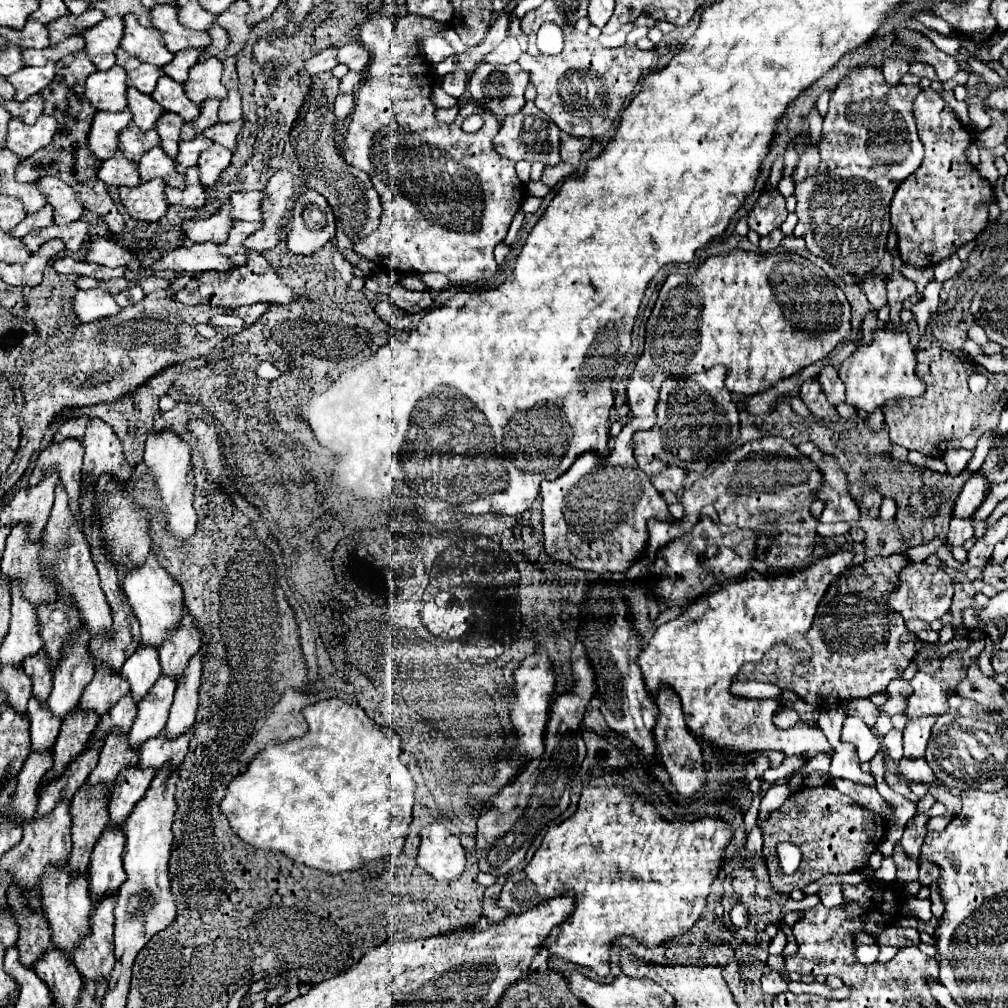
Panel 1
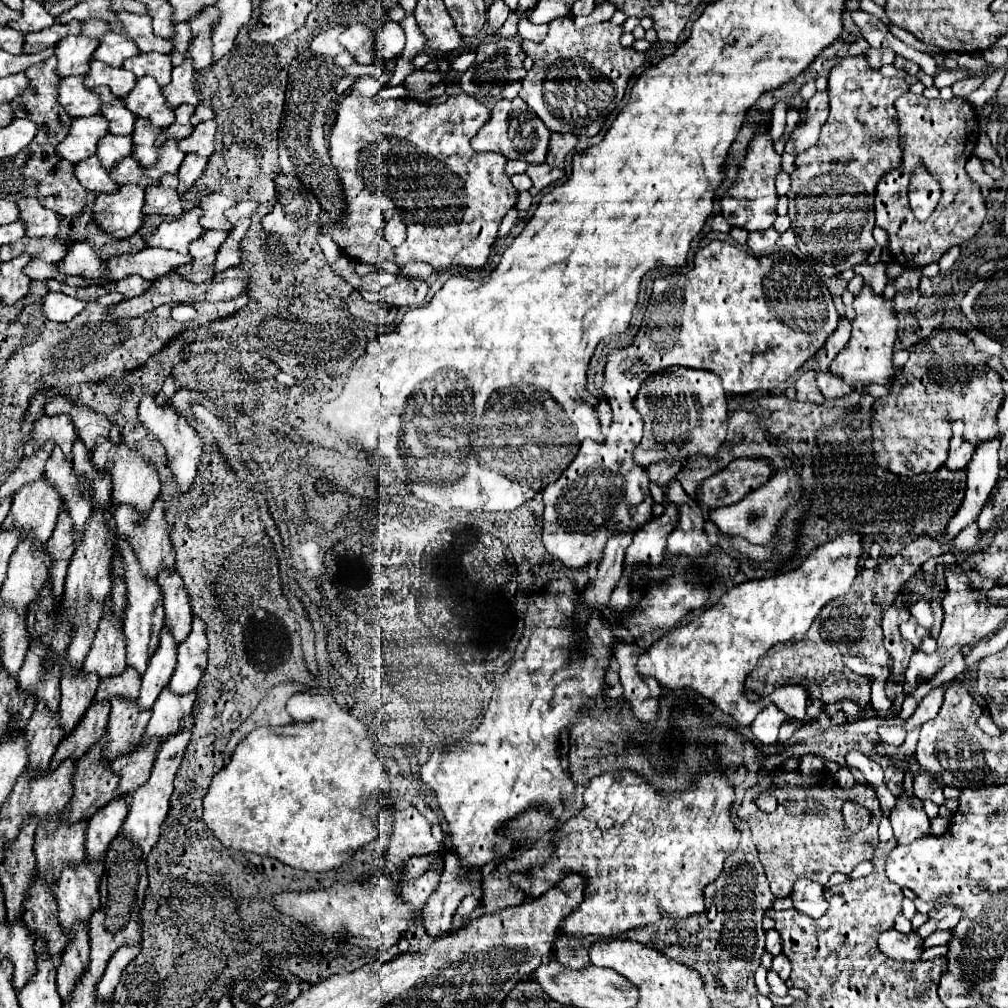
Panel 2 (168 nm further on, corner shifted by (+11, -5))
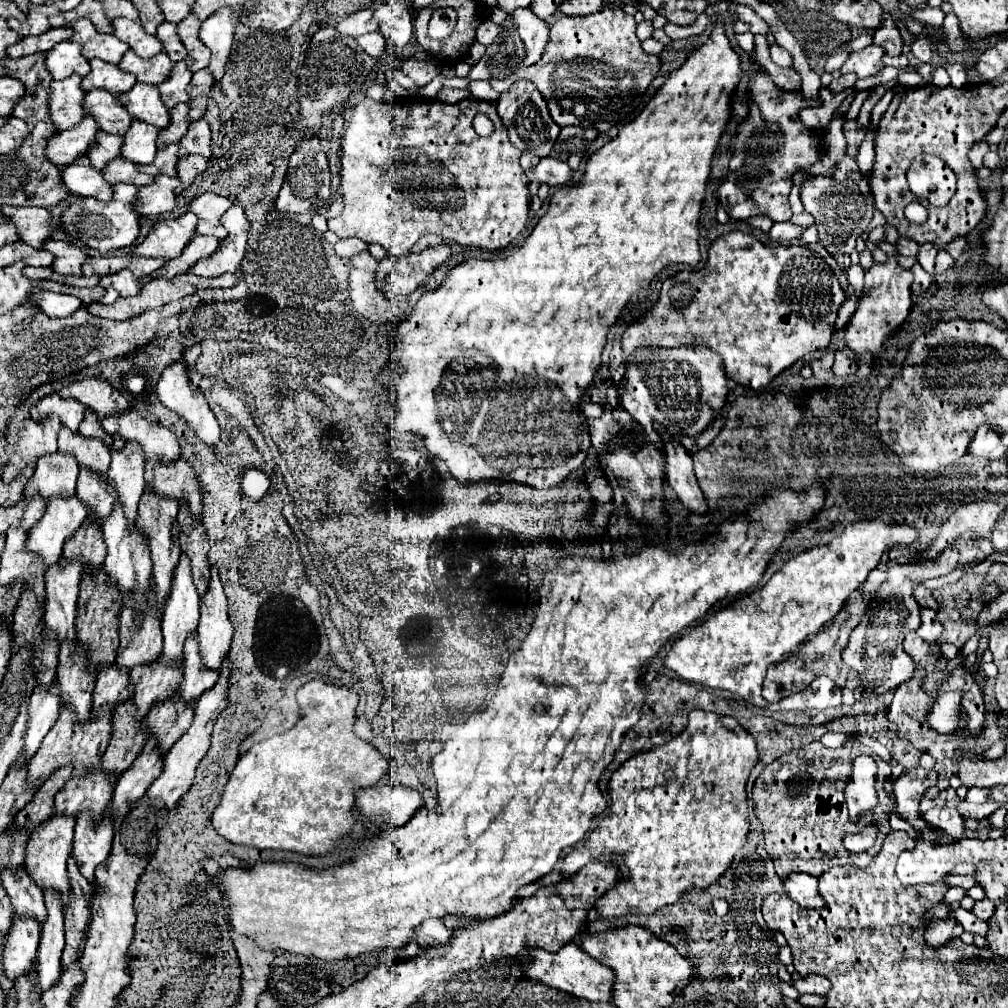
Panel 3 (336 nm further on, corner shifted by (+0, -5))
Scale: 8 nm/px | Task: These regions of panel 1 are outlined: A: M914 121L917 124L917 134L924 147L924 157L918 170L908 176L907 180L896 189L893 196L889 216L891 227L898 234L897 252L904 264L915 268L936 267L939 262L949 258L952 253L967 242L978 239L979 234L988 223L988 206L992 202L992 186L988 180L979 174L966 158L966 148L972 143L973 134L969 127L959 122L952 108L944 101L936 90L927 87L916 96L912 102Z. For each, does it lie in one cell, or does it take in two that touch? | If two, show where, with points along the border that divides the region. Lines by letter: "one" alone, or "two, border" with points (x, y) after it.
A: one

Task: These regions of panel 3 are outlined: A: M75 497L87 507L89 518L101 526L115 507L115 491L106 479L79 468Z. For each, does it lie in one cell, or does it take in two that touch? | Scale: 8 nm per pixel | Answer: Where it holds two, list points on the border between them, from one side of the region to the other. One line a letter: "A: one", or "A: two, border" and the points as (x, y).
A: one

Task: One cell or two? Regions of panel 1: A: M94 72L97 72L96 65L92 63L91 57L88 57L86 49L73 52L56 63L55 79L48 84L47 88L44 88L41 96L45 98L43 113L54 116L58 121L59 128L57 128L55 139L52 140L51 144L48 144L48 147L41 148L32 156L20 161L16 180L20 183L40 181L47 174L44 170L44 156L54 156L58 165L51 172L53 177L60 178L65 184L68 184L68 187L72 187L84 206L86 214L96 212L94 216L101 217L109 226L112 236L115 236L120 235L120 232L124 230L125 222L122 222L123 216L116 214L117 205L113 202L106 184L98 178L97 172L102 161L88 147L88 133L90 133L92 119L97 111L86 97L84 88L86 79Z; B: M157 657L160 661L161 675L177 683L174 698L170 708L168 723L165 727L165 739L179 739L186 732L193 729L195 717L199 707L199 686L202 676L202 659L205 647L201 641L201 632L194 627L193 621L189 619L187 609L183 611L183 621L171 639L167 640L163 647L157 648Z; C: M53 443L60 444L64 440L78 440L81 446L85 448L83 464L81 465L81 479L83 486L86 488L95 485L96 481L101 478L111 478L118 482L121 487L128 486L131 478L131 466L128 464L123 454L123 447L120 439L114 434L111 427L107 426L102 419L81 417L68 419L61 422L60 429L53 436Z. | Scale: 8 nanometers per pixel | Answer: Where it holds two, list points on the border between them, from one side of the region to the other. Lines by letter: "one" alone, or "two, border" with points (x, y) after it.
A: one
B: two, border (203, 646), (187, 662), (186, 669), (178, 683)
C: one

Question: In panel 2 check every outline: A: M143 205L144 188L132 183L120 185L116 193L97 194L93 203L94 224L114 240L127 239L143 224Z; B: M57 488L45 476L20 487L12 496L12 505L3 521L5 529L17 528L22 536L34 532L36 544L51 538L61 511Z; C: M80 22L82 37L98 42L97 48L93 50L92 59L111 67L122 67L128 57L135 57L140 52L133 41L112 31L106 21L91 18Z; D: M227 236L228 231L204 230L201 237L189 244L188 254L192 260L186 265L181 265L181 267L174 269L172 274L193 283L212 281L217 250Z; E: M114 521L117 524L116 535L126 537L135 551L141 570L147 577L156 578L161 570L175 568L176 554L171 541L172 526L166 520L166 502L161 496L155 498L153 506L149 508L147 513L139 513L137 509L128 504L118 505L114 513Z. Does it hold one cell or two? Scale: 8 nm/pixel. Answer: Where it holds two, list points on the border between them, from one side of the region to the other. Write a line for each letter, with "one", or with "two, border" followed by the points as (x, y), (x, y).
A: one
B: one
C: one
D: one
E: one

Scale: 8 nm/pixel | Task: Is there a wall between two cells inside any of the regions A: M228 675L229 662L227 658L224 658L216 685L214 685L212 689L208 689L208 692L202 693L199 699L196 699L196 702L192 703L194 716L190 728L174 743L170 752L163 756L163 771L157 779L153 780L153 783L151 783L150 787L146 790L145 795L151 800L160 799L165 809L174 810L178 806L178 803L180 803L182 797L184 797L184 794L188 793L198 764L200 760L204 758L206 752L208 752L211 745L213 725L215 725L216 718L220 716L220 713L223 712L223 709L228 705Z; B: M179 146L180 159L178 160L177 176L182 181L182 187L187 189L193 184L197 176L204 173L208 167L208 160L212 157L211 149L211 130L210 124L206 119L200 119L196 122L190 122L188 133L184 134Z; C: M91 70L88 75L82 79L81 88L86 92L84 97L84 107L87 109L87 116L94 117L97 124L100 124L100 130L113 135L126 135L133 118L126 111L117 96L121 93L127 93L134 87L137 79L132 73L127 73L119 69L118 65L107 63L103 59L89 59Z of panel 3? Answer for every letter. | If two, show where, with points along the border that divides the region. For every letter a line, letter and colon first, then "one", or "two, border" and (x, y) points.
A: one
B: two, border (181, 157), (197, 154), (208, 159)
C: two, border (86, 92), (94, 87), (104, 88), (117, 95)

